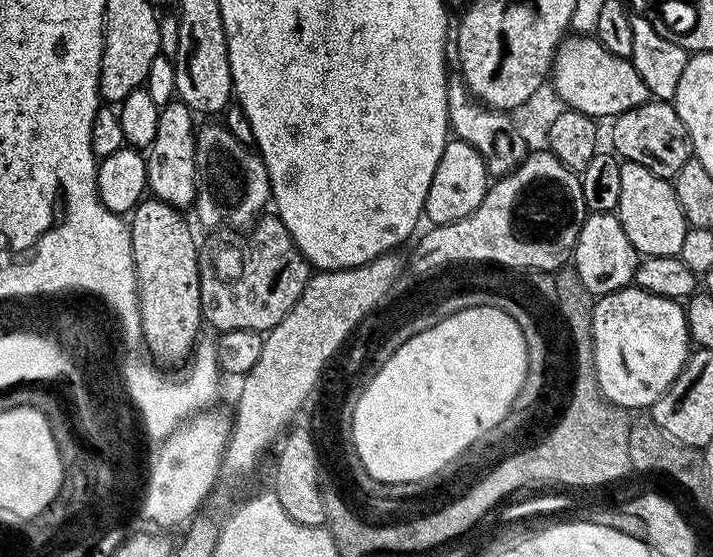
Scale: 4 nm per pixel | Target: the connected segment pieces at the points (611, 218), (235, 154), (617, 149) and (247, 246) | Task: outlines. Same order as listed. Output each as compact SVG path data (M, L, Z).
M594 212L583 217L574 253L574 267L582 286L586 286L593 298L608 296L629 287L636 278L638 253L636 247L626 238L619 215L611 212Z
M201 123L196 130L196 203L194 213L208 228L251 225L269 207L272 187L264 160L228 128Z
M649 98L646 103L634 106L615 117L611 124L611 151L621 161L646 166L650 174L658 174L663 180L671 180L678 174L678 170L682 170L682 166L686 166L688 160L693 159L692 139L686 130L686 122L678 118L675 103Z
M264 214L247 229L248 236L240 236L237 240L228 240L217 248L212 248L202 256L200 265L200 314L205 325L216 328L217 333L230 330L250 330L261 334L268 333L302 298L302 290L306 290L306 282L310 275L308 260L300 253L294 238L290 238L290 230L275 214Z

